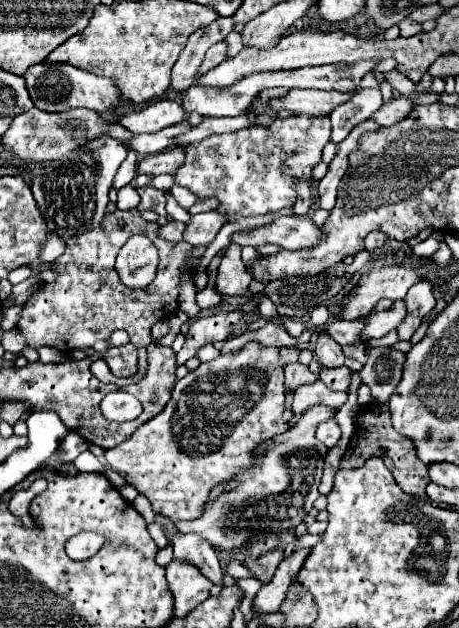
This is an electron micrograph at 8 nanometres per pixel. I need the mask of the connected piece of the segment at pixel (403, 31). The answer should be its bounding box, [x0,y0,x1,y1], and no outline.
[398,18,422,36]

